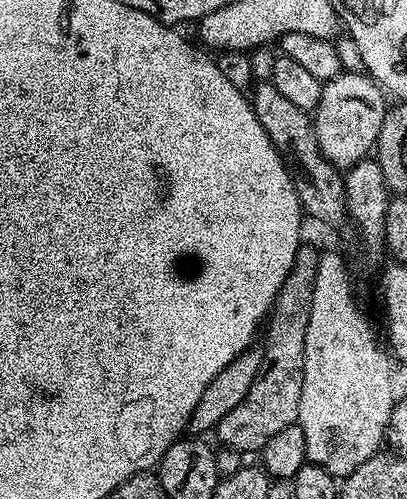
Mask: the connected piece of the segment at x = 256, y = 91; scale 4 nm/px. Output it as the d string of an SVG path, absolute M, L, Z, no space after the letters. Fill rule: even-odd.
M261 81L251 90L250 100L252 110L262 123L262 131L270 135L270 143L287 159L293 166L300 165L300 177L295 178L300 208L305 214L308 213L316 221L324 225L348 225L350 218L346 207L346 191L344 190L344 173L331 165L322 155L316 138L316 126L309 110L296 106L288 101L274 87L271 81Z

